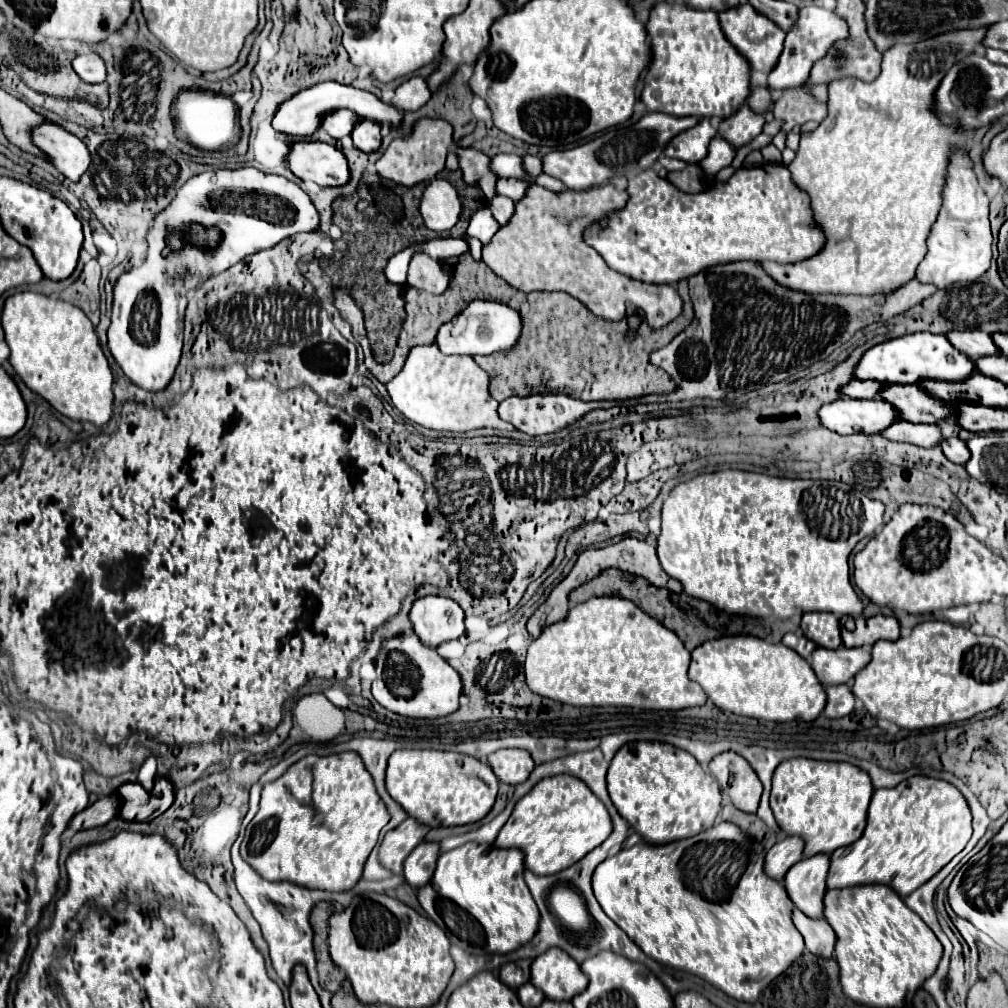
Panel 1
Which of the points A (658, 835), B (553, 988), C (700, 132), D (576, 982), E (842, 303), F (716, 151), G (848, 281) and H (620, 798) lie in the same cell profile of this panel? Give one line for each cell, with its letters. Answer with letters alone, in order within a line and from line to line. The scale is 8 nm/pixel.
A H
B D
C
E
F
G

